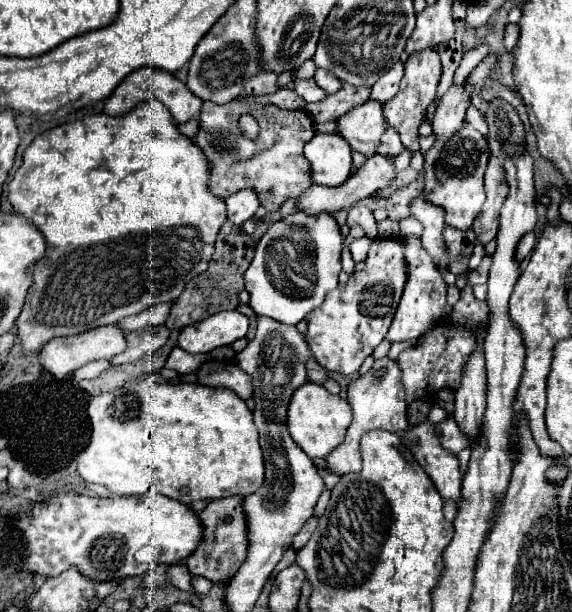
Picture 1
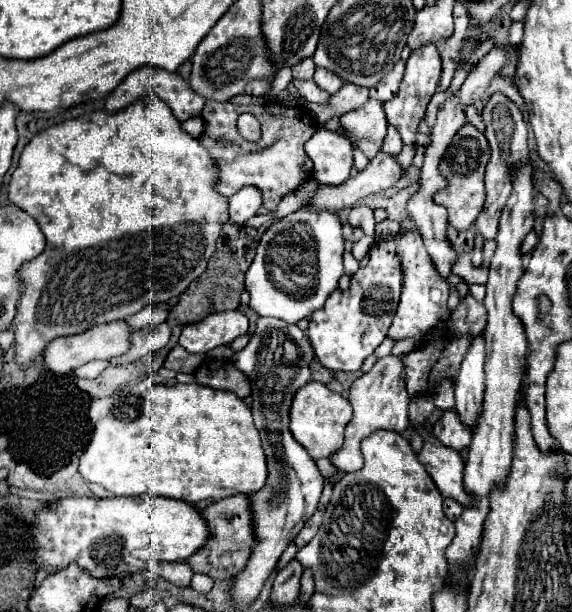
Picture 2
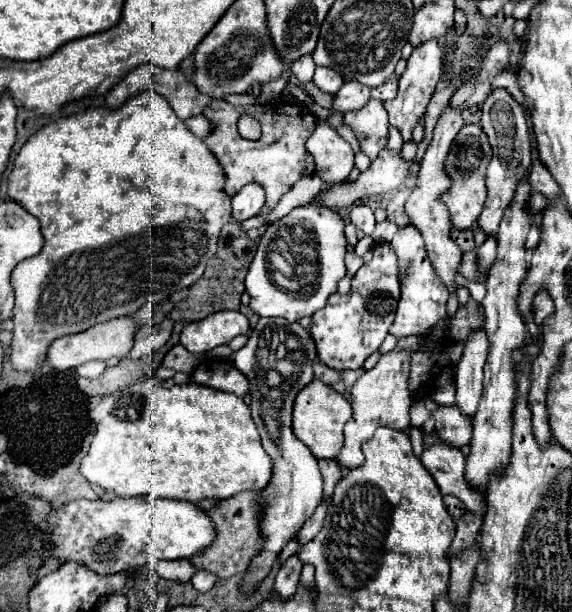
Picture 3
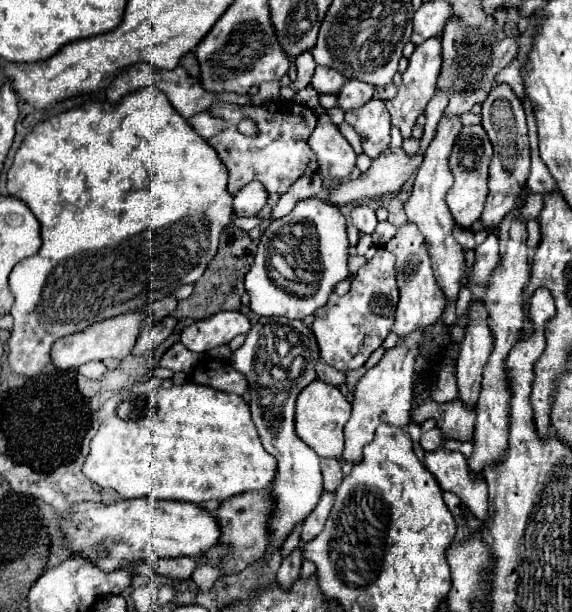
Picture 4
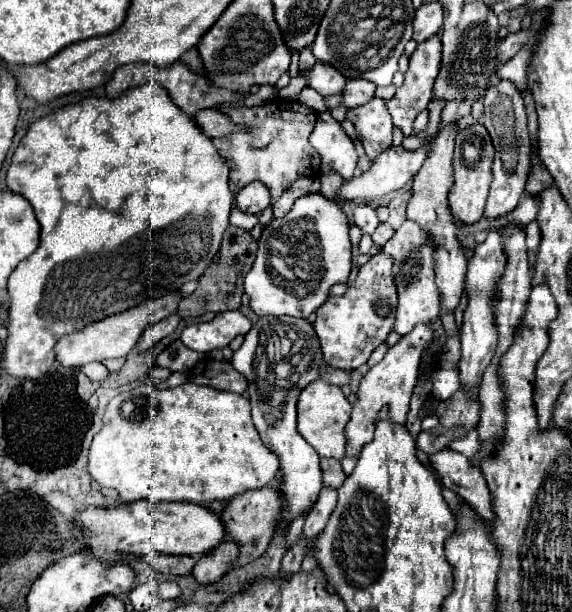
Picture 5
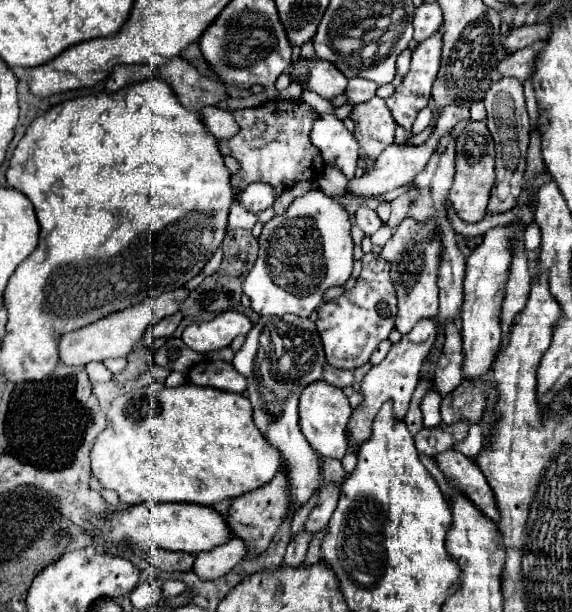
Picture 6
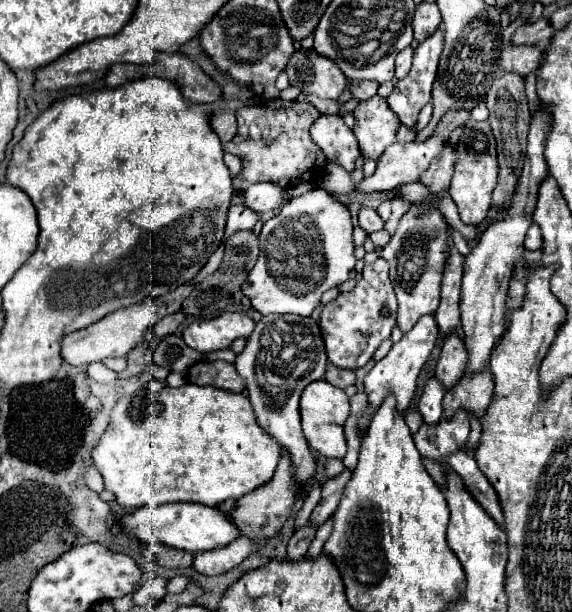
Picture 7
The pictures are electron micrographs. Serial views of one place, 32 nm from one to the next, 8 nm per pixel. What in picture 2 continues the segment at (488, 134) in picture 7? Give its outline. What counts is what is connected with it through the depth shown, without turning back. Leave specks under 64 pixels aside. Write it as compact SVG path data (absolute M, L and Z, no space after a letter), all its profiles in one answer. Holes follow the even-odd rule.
M464 124L460 132L456 132L456 136L452 138L446 150L446 156L442 156L440 160L440 172L448 184L446 188L442 188L440 192L432 196L436 204L446 206L450 226L458 230L468 230L474 224L476 216L482 212L484 200L486 200L484 170L486 170L488 160L490 160L490 146L488 146L486 136L480 130L476 130L472 124Z

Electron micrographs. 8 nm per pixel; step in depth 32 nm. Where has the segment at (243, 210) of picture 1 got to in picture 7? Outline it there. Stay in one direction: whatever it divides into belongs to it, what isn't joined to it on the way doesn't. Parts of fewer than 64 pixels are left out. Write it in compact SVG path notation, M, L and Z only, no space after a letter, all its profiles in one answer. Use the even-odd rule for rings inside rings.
M254 184L248 190L244 190L244 206L248 206L254 212L266 212L266 210L276 210L282 204L284 190L276 188L276 184Z

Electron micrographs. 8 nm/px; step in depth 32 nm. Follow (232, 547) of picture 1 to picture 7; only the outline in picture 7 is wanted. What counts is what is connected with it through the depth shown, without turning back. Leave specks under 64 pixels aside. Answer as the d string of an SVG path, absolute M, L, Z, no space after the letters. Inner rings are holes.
M282 452L274 478L268 484L256 488L256 492L248 492L236 500L236 506L230 512L230 522L238 526L242 536L250 538L254 544L258 544L258 550L262 550L268 544L268 540L282 528L286 518L292 514L294 504L296 504L296 488L294 488L292 462L288 460L288 454Z

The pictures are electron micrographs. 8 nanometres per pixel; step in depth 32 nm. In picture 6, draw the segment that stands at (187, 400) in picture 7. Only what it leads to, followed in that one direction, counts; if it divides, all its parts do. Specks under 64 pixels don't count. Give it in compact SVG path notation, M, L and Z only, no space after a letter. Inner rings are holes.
M182 384L178 388L162 388L150 394L150 400L148 388L118 396L106 414L106 428L92 446L90 468L104 488L118 492L124 506L140 502L194 502L212 506L214 502L236 498L268 484L280 468L280 454L276 454L254 426L252 406L246 396Z

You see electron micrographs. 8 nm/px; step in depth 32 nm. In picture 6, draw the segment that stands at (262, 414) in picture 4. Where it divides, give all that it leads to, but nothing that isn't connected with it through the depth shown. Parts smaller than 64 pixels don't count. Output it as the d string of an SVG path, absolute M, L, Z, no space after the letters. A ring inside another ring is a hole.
M262 316L258 324L254 324L254 328L248 332L244 346L234 354L232 360L232 366L248 380L248 398L254 408L256 428L260 428L262 436L282 456L292 512L308 504L312 494L322 486L320 458L304 440L304 434L298 428L298 396L308 384L322 378L324 362L324 350L316 332L316 324L310 318L298 316Z

